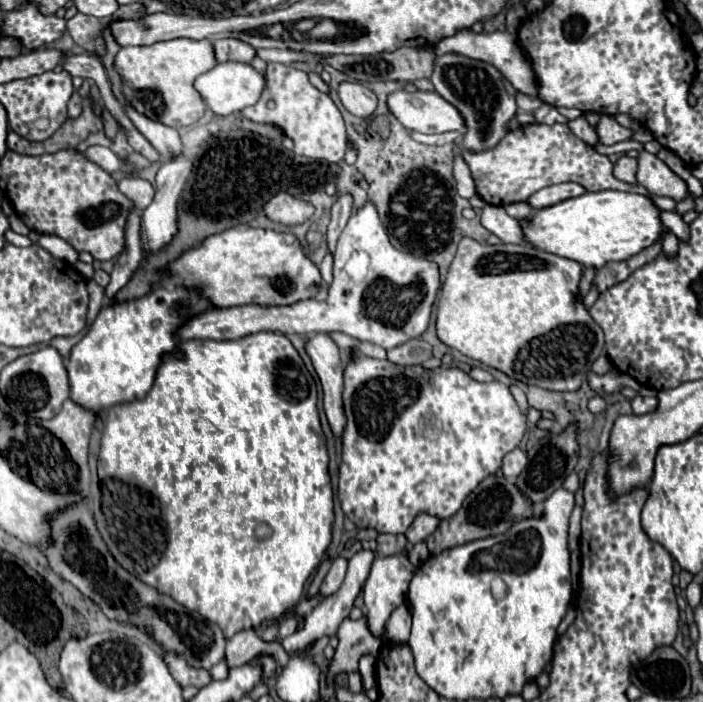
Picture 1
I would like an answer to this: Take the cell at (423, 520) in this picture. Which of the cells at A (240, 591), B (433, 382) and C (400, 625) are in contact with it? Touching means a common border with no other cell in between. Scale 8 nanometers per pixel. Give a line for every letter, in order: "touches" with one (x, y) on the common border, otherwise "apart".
A: apart
B: touches (421, 513)
C: apart

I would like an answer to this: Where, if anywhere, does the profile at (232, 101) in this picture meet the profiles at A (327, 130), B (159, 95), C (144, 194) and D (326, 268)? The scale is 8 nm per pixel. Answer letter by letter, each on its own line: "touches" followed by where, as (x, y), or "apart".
A: touches (259, 97)
B: touches (196, 88)
C: apart
D: apart

